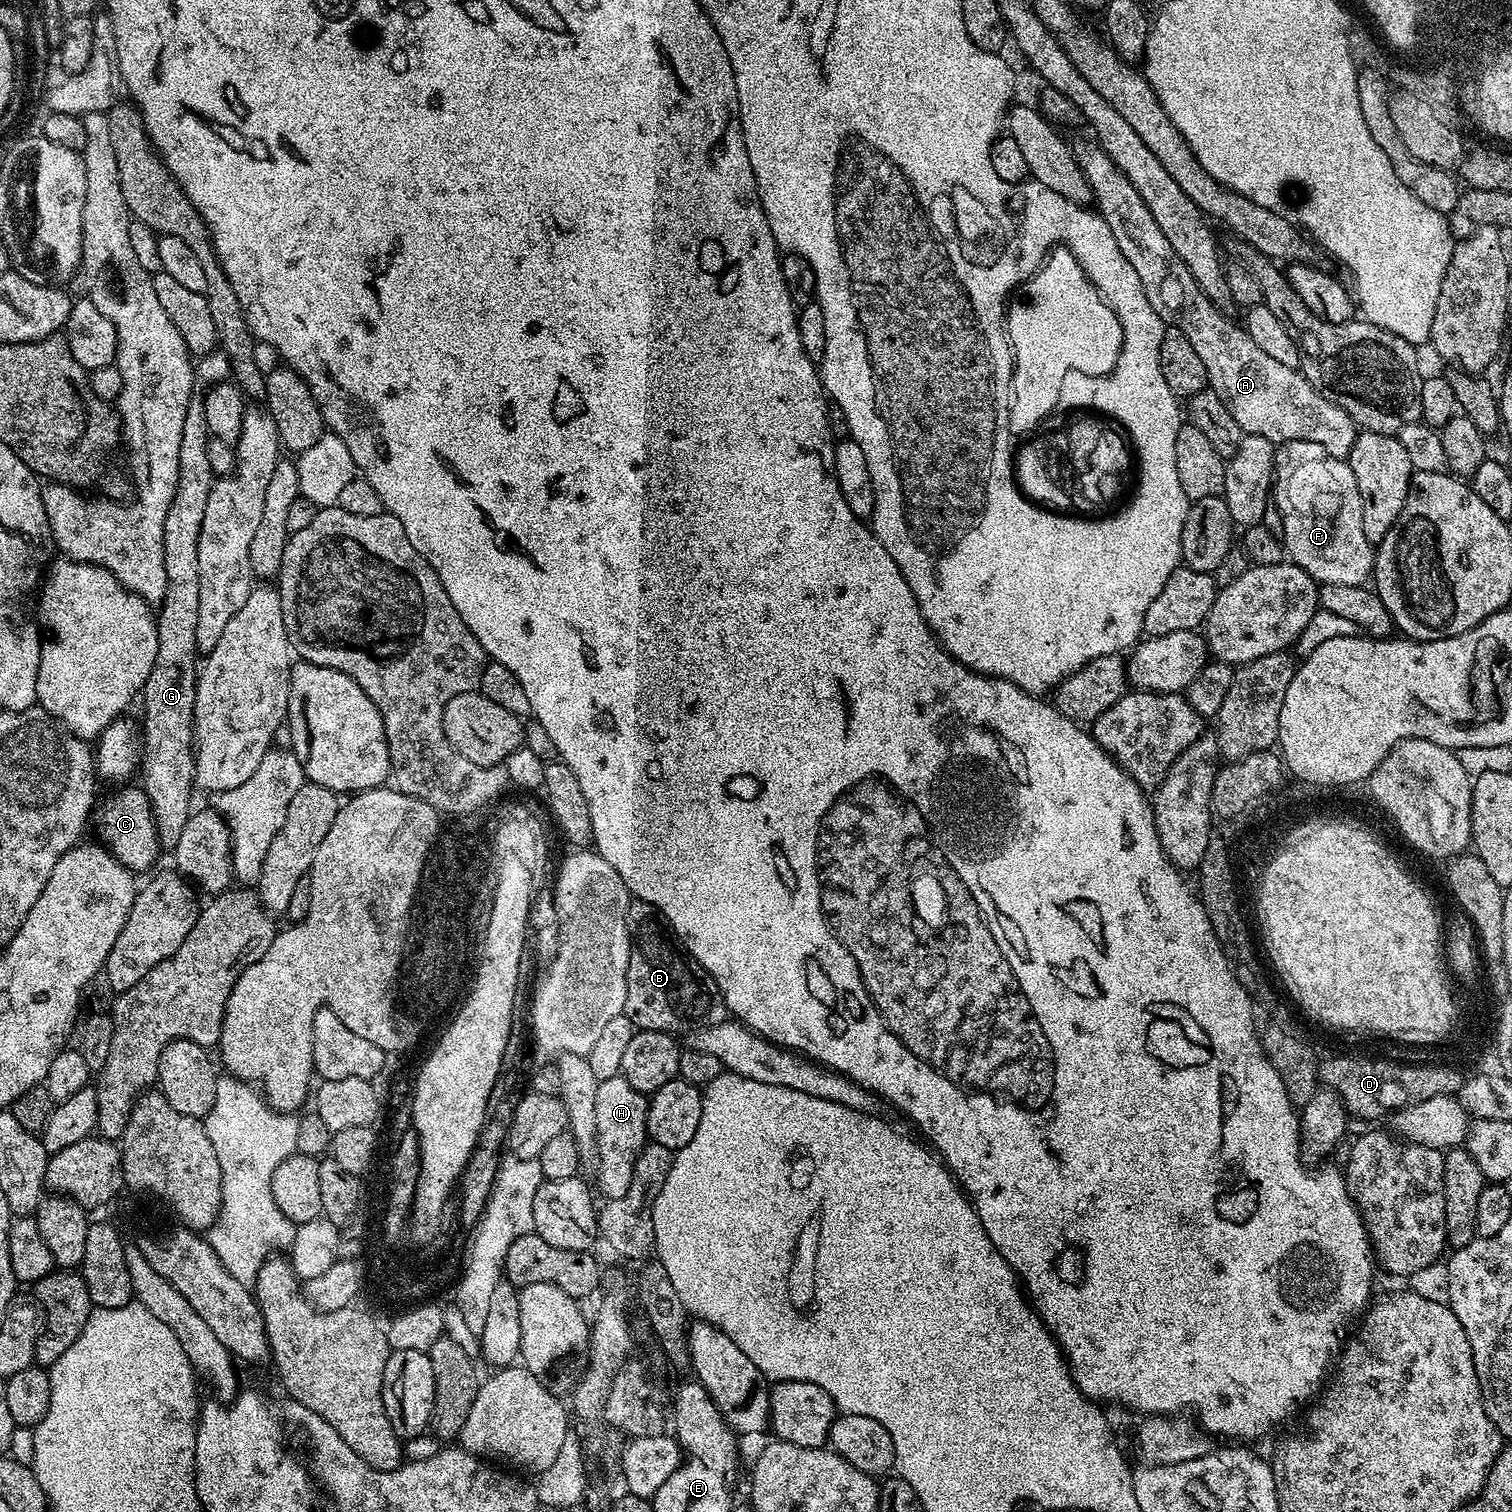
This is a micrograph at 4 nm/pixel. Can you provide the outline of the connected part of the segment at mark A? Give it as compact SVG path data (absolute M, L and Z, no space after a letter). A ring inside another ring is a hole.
M1088 138L1080 145L1075 145L1074 155L1092 191L1095 211L1100 213L1106 226L1110 226L1110 234L1114 234L1114 242L1118 242L1118 250L1122 250L1126 262L1134 266L1134 274L1138 274L1138 282L1142 282L1142 290L1146 290L1146 302L1154 306L1154 314L1158 314L1167 327L1177 328L1182 330L1182 334L1186 334L1186 339L1194 345L1194 351L1201 356L1202 363L1206 366L1210 388L1222 402L1226 402L1226 410L1234 414L1234 422L1238 422L1242 431L1250 436L1266 438L1277 446L1289 444L1292 440L1301 440L1310 442L1317 448L1324 448L1326 454L1339 460L1348 457L1358 431L1350 414L1342 406L1334 406L1330 398L1323 396L1304 377L1303 371L1282 366L1282 362L1270 358L1270 354L1264 353L1256 345L1254 338L1250 338L1247 327L1240 325L1239 328L1234 321L1224 317L1227 315L1221 309L1212 305L1210 298L1202 294L1198 282L1194 282L1194 274L1186 270L1186 262L1182 262L1182 258L1174 254L1174 246L1170 246L1166 234L1162 234L1162 226L1154 222L1154 214L1150 214L1142 194L1138 194L1134 186L1130 186L1130 178L1126 178L1126 174L1122 174L1122 170L1114 166L1110 154L1106 154L1106 150L1102 150L1095 139Z

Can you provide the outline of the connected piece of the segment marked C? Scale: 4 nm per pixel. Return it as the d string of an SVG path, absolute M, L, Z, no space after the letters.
M120 786L113 796L104 800L104 805L99 808L94 816L94 828L99 843L111 852L119 864L125 864L128 871L133 874L144 872L156 860L156 855L162 852L161 845L156 838L156 819L152 816L150 806L144 789L139 786Z

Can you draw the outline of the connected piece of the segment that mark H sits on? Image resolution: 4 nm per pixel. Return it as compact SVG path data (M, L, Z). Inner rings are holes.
M622 1075L599 1081L597 1094L595 1095L595 1109L597 1111L597 1166L594 1171L594 1177L596 1177L597 1184L595 1184L595 1187L598 1189L598 1192L598 1187L600 1187L600 1192L604 1195L603 1199L605 1201L622 1198L622 1194L626 1194L626 1190L630 1190L630 1182L634 1174L634 1162L648 1140L648 1127L646 1126L648 1101L649 1097L645 1093L634 1090L634 1086L630 1086L630 1082L626 1082L626 1078Z

